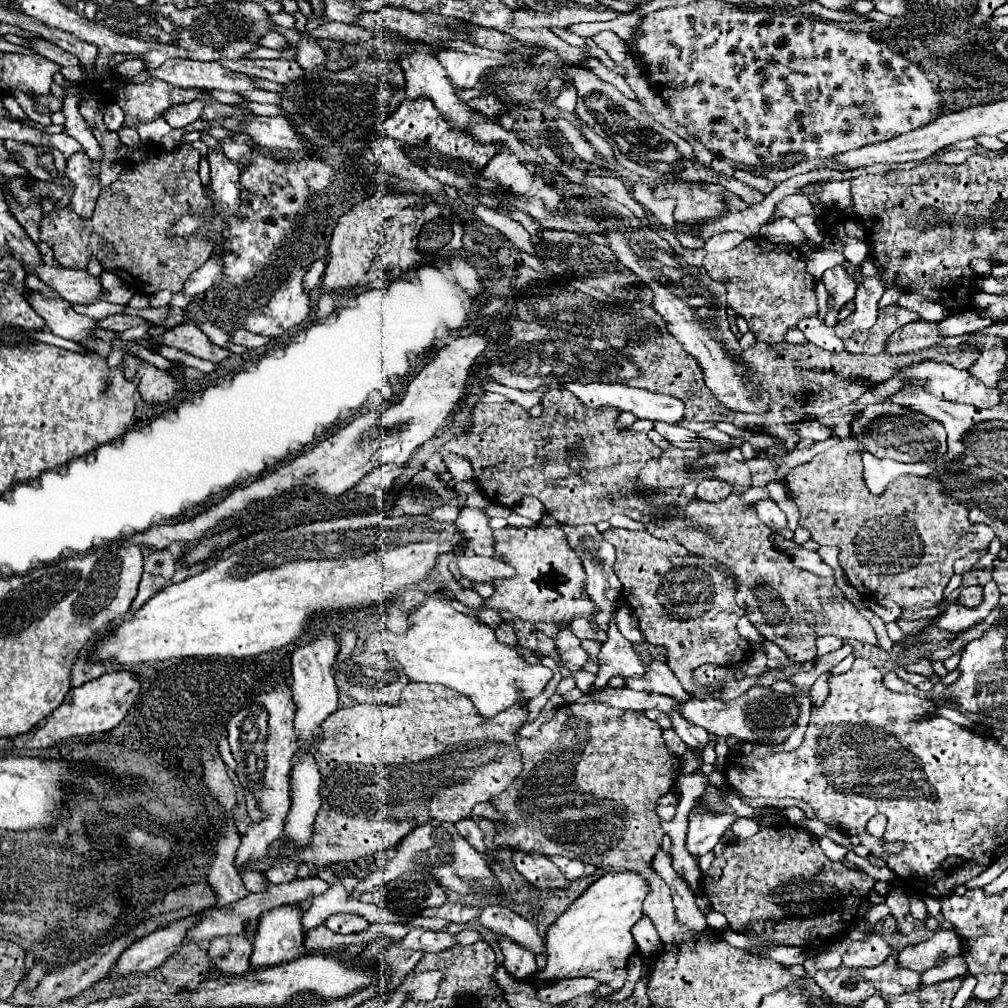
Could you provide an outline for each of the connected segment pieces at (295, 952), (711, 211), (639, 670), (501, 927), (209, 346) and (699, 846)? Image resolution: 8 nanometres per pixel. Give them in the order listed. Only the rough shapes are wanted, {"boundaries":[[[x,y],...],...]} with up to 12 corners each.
{"boundaries":[[[295,904],[263,912],[251,966],[265,968],[303,954]],[[663,182],[655,198],[675,192],[677,224],[695,224],[725,212],[719,194],[697,182]],[[615,601],[599,672],[589,690],[614,676],[644,677],[644,664],[615,624],[626,602]],[[501,904],[481,908],[477,922],[545,954],[537,928]],[[179,324],[159,340],[197,358],[223,362],[229,350],[199,326]],[[693,808],[687,850],[699,858],[713,850],[733,814]]]}

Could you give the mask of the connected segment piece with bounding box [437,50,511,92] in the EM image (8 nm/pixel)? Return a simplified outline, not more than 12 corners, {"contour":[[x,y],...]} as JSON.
{"contour":[[439,50],[455,92],[475,88],[491,66],[507,60]]}

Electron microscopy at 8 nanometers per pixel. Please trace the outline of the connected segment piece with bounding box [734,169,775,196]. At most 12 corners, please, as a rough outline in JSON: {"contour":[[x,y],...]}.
{"contour":[[735,169],[734,177],[765,196],[775,185],[771,180]]}

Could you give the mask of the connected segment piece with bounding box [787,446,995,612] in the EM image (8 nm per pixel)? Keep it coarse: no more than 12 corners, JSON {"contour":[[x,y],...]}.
{"contour":[[831,446],[787,476],[799,526],[865,600],[937,606],[989,548],[937,476],[865,488]]}

